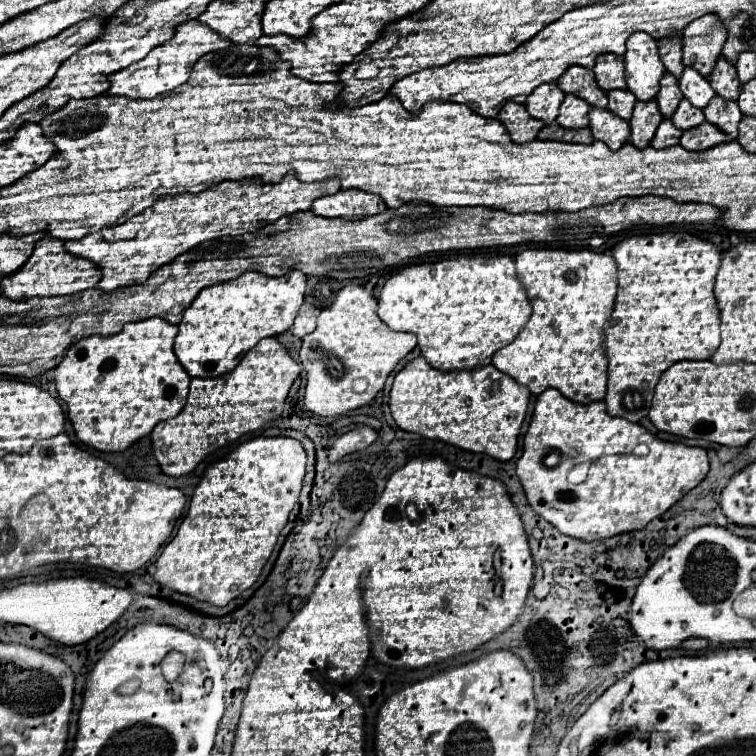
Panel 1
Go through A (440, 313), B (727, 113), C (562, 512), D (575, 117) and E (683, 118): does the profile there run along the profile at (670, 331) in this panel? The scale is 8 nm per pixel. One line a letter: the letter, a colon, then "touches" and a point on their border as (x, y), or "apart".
A: apart
B: apart
C: touches (617, 416)
D: apart
E: apart

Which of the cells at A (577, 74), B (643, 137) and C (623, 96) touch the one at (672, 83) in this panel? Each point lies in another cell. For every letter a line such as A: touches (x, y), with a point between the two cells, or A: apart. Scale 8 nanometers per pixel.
A: apart
B: touches (658, 108)
C: apart

